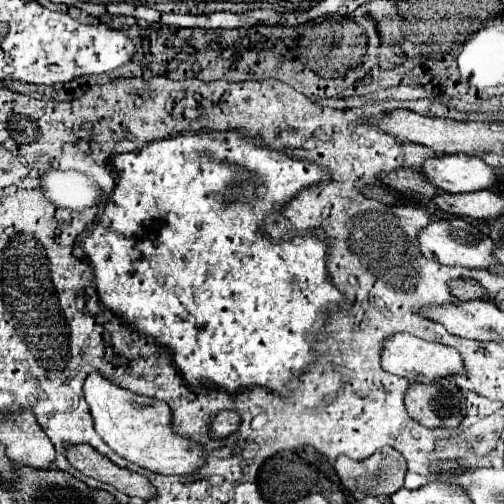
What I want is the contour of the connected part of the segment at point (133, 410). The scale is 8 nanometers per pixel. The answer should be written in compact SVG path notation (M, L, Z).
M99 371L87 375L85 399L91 407L97 433L121 457L161 475L187 475L205 465L203 445L179 435L173 429L171 409L165 403L157 401L155 405L139 405L135 401L135 393L111 383Z

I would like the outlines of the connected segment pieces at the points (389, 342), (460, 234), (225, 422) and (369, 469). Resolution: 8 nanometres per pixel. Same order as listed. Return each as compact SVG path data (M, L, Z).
M395 333L383 341L383 351L381 351L381 367L387 373L401 375L409 381L417 383L433 383L441 377L453 375L453 373L465 373L461 355L457 349L441 345L441 343L429 343L419 337L413 337L409 333Z
M459 217L437 219L423 227L423 231L419 231L419 249L425 257L431 257L443 265L463 265L469 269L489 269L497 265L497 259L491 255L491 251L495 249L493 241Z
M219 411L211 419L211 425L209 425L207 433L213 439L225 439L225 437L233 435L239 429L239 423L241 423L241 417L239 417L237 411Z
M383 447L363 461L353 461L353 459L341 455L335 463L335 471L337 471L341 483L345 485L345 489L355 499L365 499L369 495L375 495L375 497L377 495L393 495L395 491L399 491L403 487L403 479L405 479L405 473L407 473L407 463L405 463L405 459L399 451L395 451L393 447Z

